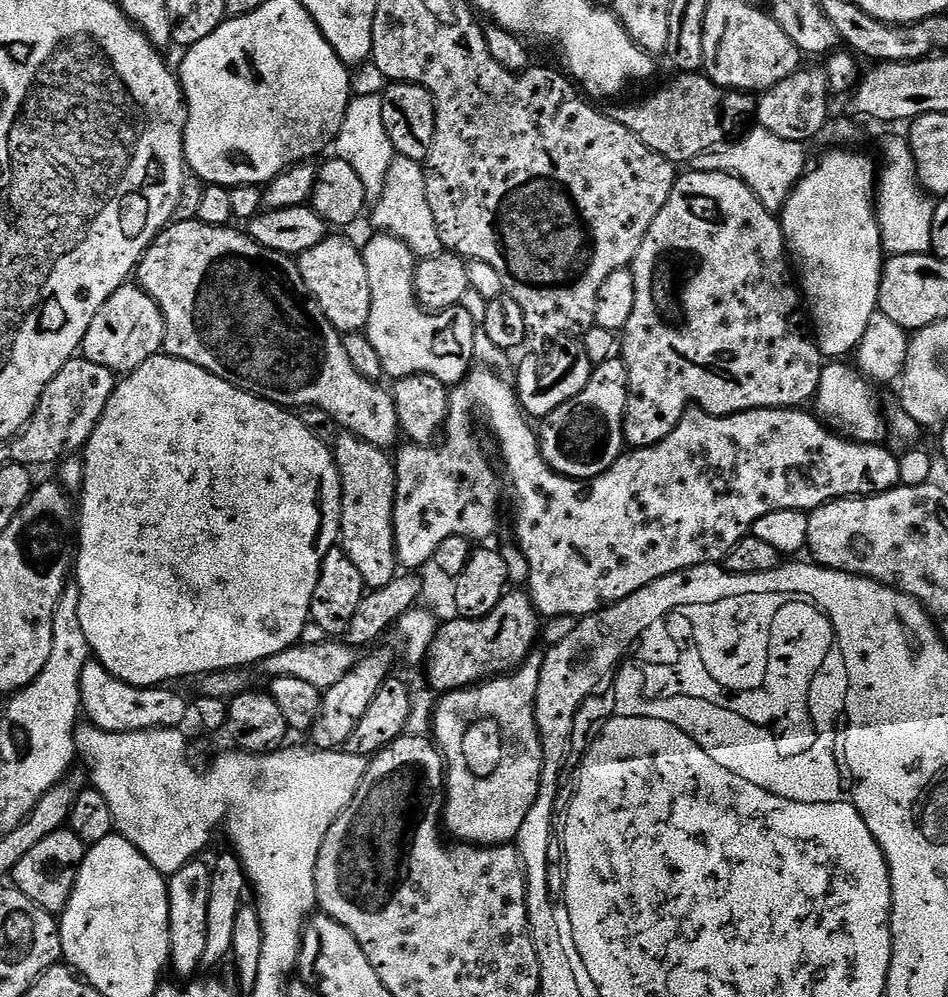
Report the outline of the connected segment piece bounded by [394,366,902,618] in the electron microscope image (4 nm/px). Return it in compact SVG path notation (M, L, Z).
M487 366L473 367L472 371L464 377L464 381L455 385L448 394L448 417L444 420L442 439L439 442L423 444L405 443L405 448L400 453L395 453L396 466L396 501L394 502L394 538L396 539L396 559L405 569L420 570L424 563L431 561L438 550L438 542L442 538L454 538L465 536L473 542L484 542L492 532L496 524L496 488L492 485L492 468L488 465L488 456L476 437L476 416L496 435L496 444L500 447L500 456L504 459L504 468L512 479L512 488L520 495L520 517L516 520L516 536L518 547L523 552L528 563L528 583L526 591L532 597L532 604L541 617L548 616L576 616L583 618L592 615L593 612L601 612L609 604L616 604L622 598L650 586L658 578L666 578L675 572L691 570L694 566L703 564L720 564L742 542L744 537L755 529L758 518L762 518L771 512L782 510L794 510L805 514L812 509L822 506L831 500L844 500L847 496L875 496L877 492L888 492L897 487L902 480L902 464L896 461L892 452L887 452L883 443L862 444L858 440L850 440L847 436L833 432L825 421L811 411L799 408L755 408L739 412L733 416L711 416L699 406L689 407L684 417L678 422L678 426L662 442L658 442L649 448L638 448L625 451L618 457L608 471L596 476L593 480L572 480L568 476L560 476L552 471L552 467L544 461L544 453L540 451L540 441L535 427L531 428L529 417L520 406L520 400L516 396L511 383L503 380L503 375L497 374Z

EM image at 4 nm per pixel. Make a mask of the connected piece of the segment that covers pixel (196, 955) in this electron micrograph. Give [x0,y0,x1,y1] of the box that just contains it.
[168,859,211,978]

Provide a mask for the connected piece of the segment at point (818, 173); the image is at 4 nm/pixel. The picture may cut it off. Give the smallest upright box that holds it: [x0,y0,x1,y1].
[778,146,886,358]

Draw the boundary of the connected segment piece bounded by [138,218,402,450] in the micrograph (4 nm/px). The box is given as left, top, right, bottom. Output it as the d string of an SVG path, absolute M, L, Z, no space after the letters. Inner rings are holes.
M195 218L179 220L177 219L169 224L157 236L156 241L144 252L144 258L138 265L139 287L143 288L146 294L150 294L150 298L154 298L154 302L162 310L162 318L166 326L163 351L179 360L194 362L206 369L210 374L214 374L250 394L261 396L264 400L271 400L273 404L279 404L289 410L299 410L306 406L318 406L322 410L326 410L326 414L330 414L332 421L339 427L341 424L344 427L341 429L347 430L351 435L360 436L366 442L374 445L375 448L391 449L391 444L396 439L401 439L402 436L400 415L396 409L392 393L387 387L379 388L381 385L377 381L368 380L354 368L350 362L350 354L346 354L344 336L333 326L330 318L326 318L322 306L318 306L318 302L308 293L306 282L302 282L299 263L291 256L274 250L266 250L260 244L255 244L252 237L243 231L240 231L241 233L235 232L235 227L206 226L201 220Z

